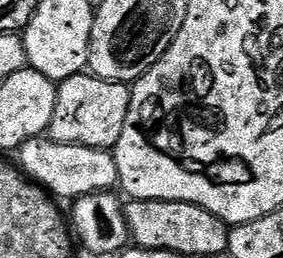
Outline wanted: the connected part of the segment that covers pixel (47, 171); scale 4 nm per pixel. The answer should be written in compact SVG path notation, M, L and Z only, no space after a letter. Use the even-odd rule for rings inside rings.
M42 137L21 144L20 155L20 170L58 200L76 201L85 195L96 195L99 191L109 191L118 186L117 166L113 160L112 150L100 151L94 147L63 145L54 143L48 137Z

